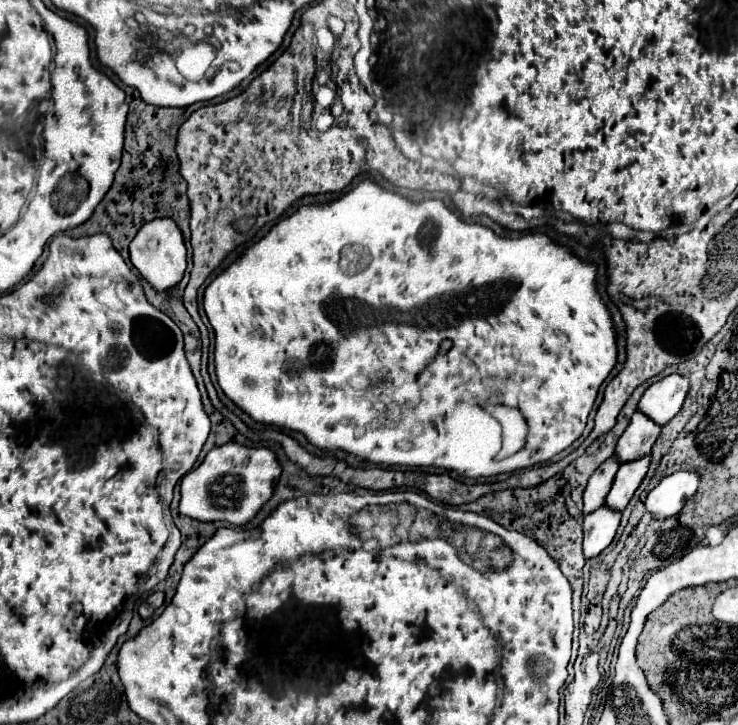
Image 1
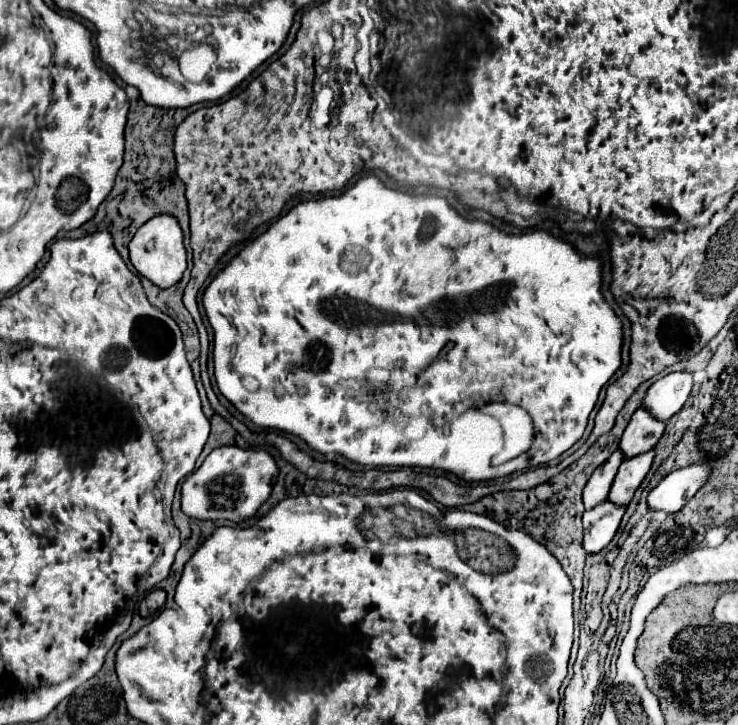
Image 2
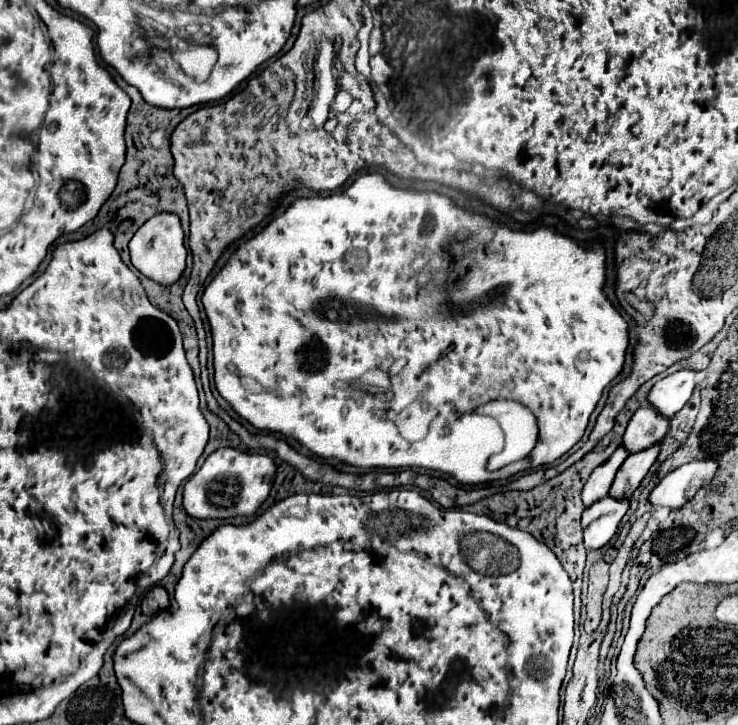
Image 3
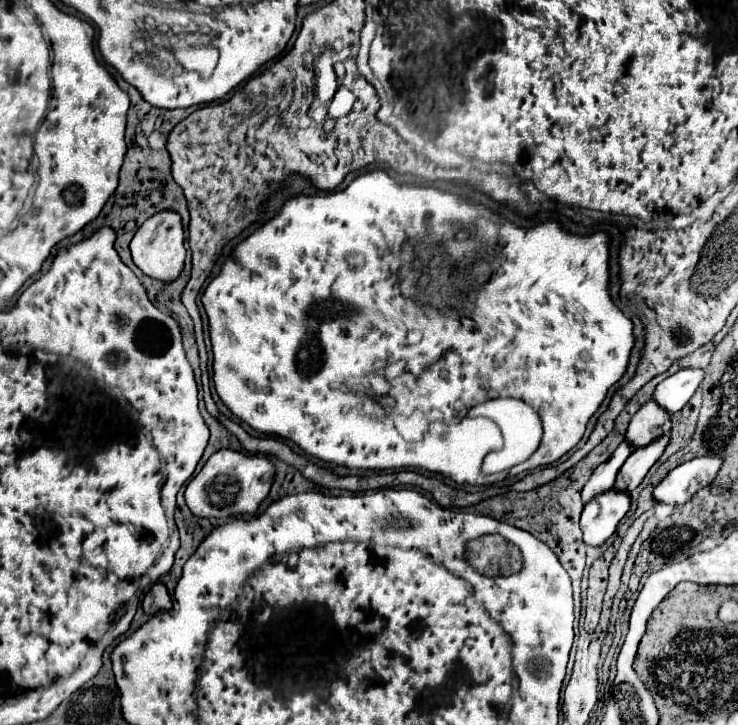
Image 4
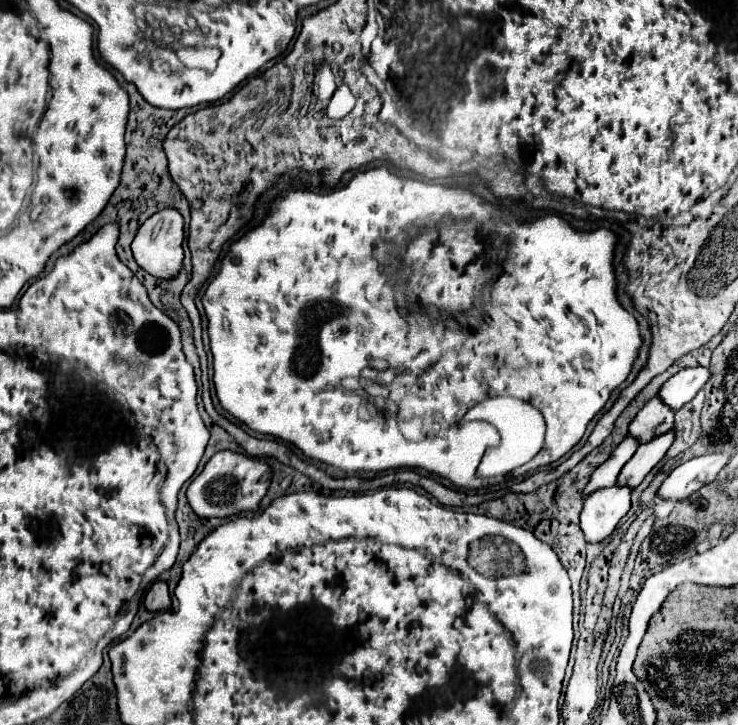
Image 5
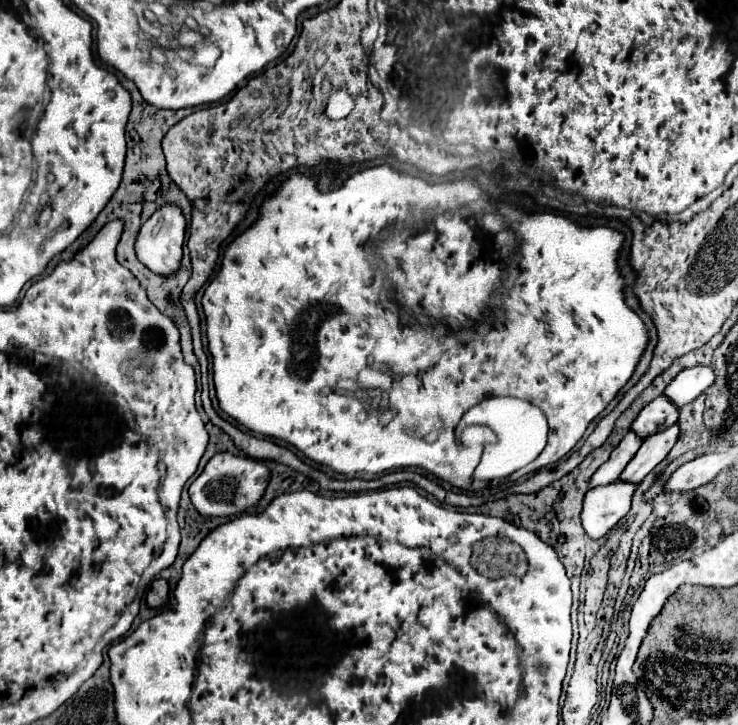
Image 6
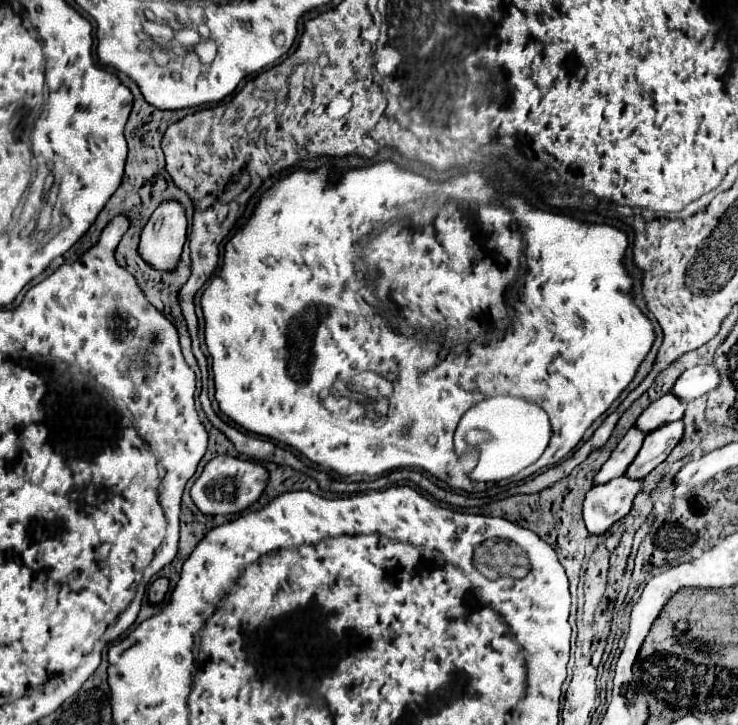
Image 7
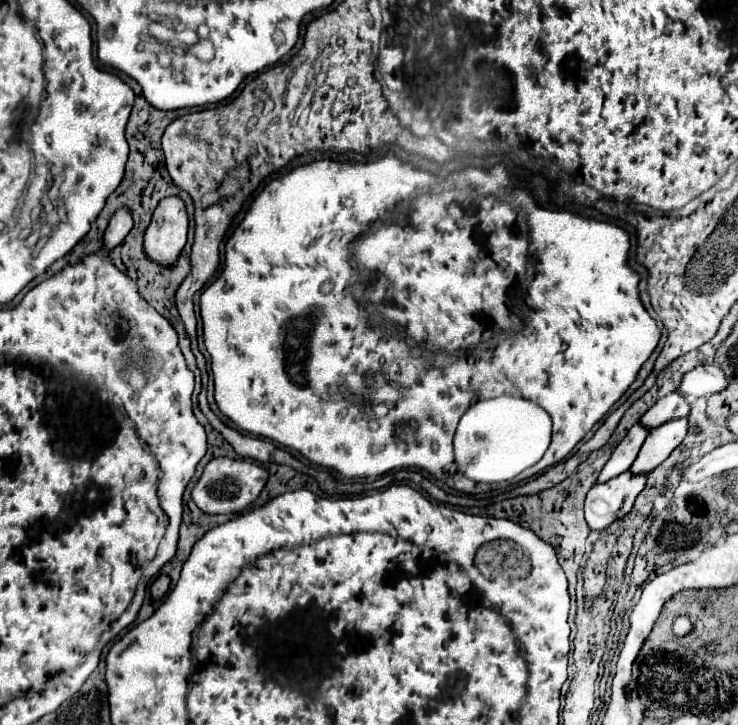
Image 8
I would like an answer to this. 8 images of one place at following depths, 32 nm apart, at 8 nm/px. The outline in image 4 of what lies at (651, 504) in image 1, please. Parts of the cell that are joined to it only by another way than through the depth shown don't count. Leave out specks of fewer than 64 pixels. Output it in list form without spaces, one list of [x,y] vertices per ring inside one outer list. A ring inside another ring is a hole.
[[[702,456],[674,468],[652,492],[654,502],[660,504],[684,504],[696,490],[708,486],[720,470],[720,456]]]

